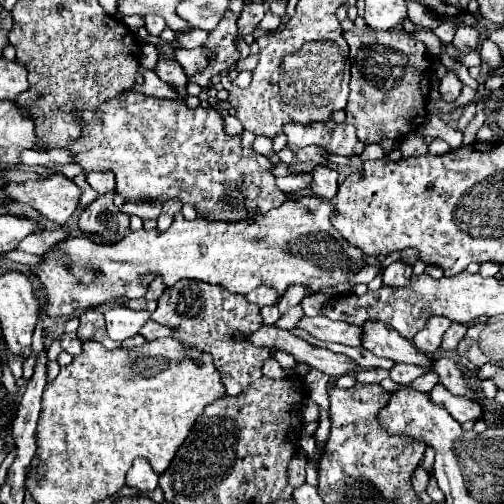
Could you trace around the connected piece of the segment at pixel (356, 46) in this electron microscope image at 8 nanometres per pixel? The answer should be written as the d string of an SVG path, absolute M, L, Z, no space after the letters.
M352 28L344 32L350 46L350 98L346 108L346 122L358 132L358 138L366 144L374 144L380 136L390 140L402 140L414 132L420 122L416 120L416 106L424 104L430 92L428 72L432 62L426 56L426 46L406 34L370 32Z

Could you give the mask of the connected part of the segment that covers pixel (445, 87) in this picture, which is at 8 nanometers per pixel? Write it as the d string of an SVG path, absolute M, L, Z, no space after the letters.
M446 70L446 74L440 80L440 86L438 86L438 92L440 92L442 100L446 100L446 102L456 100L458 94L460 94L460 90L462 90L460 78L452 70Z

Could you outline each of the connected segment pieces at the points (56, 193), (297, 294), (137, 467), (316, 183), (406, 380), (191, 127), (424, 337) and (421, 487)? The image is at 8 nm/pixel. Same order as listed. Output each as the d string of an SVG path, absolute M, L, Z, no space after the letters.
M61 173L41 176L36 182L11 183L4 193L16 202L28 204L30 208L44 212L44 216L60 226L68 222L72 212L78 208L82 190Z
M294 284L292 288L288 288L288 292L284 292L284 294L280 296L280 300L278 300L278 308L280 308L280 312L284 314L288 308L300 304L302 298L308 296L308 294L310 294L308 288L304 288L304 286L300 286L300 284Z
M134 460L132 468L128 470L126 484L140 492L148 492L158 486L158 474L152 470L152 466L146 464L146 460Z
M320 166L312 170L312 194L324 200L332 200L336 196L338 190L338 172L328 168L328 166Z
M394 364L390 368L390 378L396 384L410 384L412 380L416 380L418 376L422 376L424 370L418 366L410 366L410 364Z
M128 90L126 98L120 102L122 96L124 94L116 94L98 110L76 112L84 130L80 138L76 138L76 142L66 146L66 150L72 154L72 162L80 164L86 172L114 172L116 192L122 192L120 196L124 196L126 200L164 202L168 198L178 198L182 204L194 204L198 208L198 216L226 222L236 222L254 210L270 210L286 200L286 194L280 192L274 184L274 164L252 148L244 148L240 136L224 134L222 116L218 114L218 110L210 106L188 108L184 102L162 100L134 90Z
M436 316L436 318L428 320L426 328L420 330L420 332L414 336L414 340L412 340L414 346L420 348L422 352L428 352L428 354L436 352L436 350L440 348L442 334L450 328L450 324L452 324L452 322L450 322L448 318L444 318L444 316Z
M418 467L412 477L412 486L414 491L419 495L426 491L429 482L429 474L422 468Z

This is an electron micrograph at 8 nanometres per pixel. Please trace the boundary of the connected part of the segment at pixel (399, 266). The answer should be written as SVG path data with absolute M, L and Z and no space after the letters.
M392 262L390 266L384 268L384 274L382 274L384 284L390 284L394 288L410 284L410 276L412 276L412 266L408 266L406 262Z

